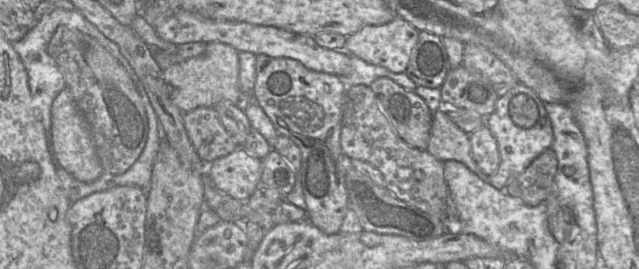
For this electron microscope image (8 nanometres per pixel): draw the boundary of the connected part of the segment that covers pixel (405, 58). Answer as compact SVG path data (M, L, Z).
M396 16L383 25L367 25L354 34L346 36L344 50L348 54L374 65L387 68L394 73L405 73L411 52L418 40L419 31L403 18Z

